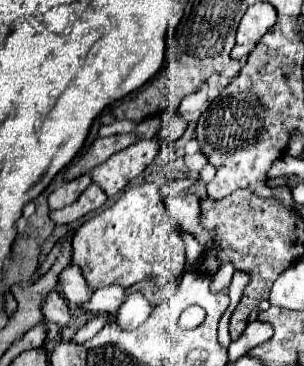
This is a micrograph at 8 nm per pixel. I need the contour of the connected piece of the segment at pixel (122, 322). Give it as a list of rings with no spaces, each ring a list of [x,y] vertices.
[[[133,292],[117,310],[117,324],[121,330],[133,330],[137,326],[141,326],[151,314],[151,304],[147,302],[147,298],[143,298],[143,294]]]

